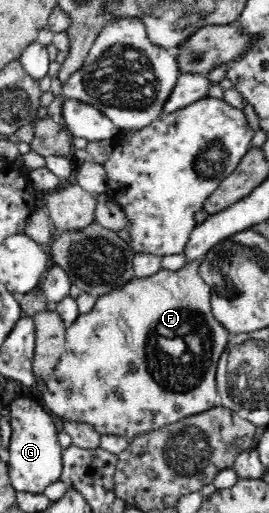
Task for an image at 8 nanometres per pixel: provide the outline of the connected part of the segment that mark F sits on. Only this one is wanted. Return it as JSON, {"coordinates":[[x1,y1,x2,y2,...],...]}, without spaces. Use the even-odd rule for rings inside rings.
{"coordinates":[[188,261,187,264,176,271,162,270,156,274,130,279,124,286,111,290,108,294,97,297,94,308,88,314,81,314,67,329,66,352,62,354,60,362,52,374,44,381,46,392,42,394,46,406,54,414,62,417,64,422,77,422,93,426,96,432,101,435,116,434,116,436,126,436,128,440,150,432,158,430,162,426,174,424,182,418,200,414,205,410,216,407,216,371,220,355,226,350,230,332,226,330,211,311,211,286,201,277,199,273,199,263]]}

